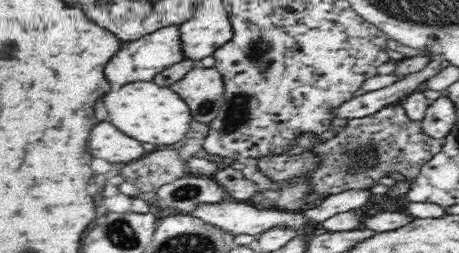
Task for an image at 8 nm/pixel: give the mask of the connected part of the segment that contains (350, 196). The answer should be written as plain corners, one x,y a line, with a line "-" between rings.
349,189
327,196
319,207
308,206
304,213
316,224
323,223
341,213
361,211
361,208
371,201
372,195
375,194
371,189

